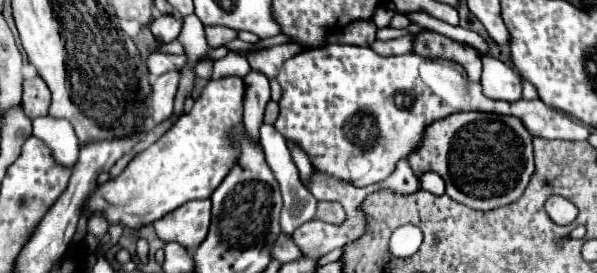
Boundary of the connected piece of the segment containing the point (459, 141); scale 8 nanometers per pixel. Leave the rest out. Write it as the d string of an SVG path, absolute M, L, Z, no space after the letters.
M453 113L425 127L421 145L409 155L409 163L415 167L417 175L423 171L439 173L445 181L445 193L457 203L463 203L477 211L493 211L515 203L527 189L533 175L531 135L515 117L497 113Z

